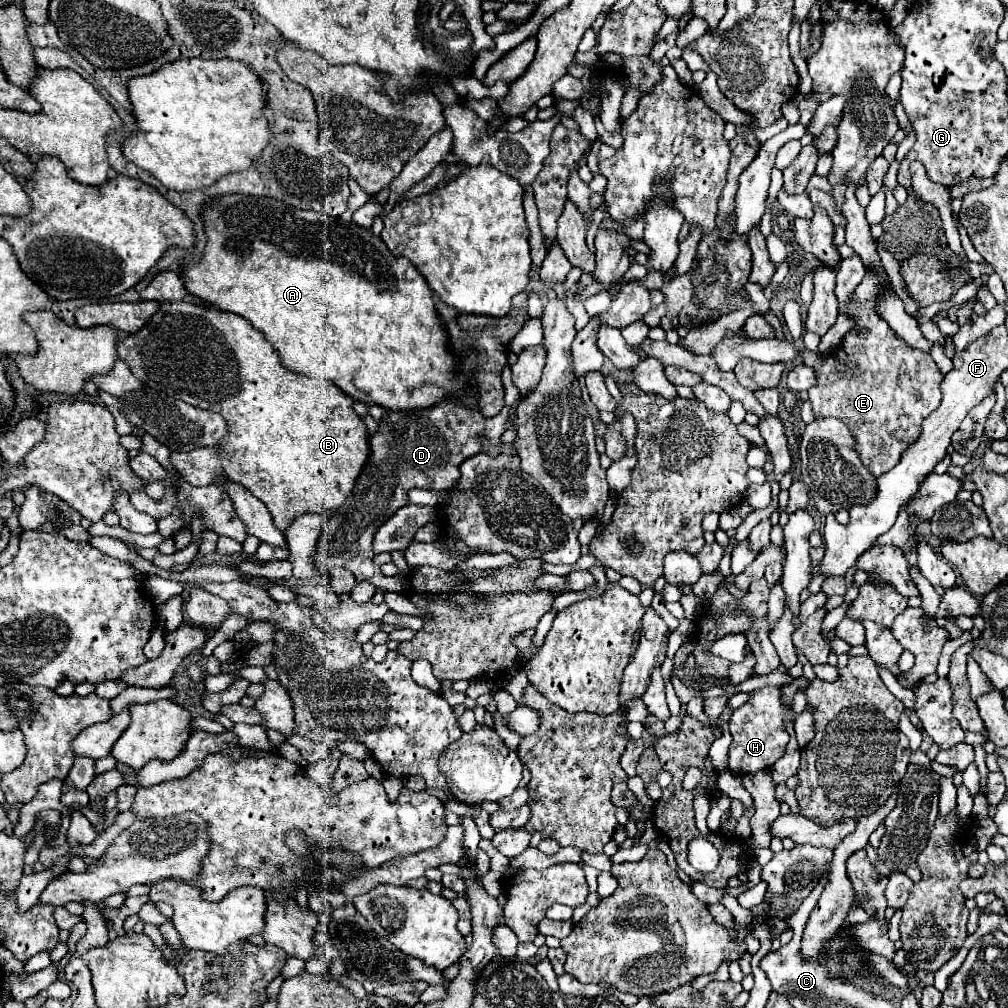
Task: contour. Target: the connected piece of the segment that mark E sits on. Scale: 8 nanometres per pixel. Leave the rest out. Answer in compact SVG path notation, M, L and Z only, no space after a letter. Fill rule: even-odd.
M875 271L875 279L867 273L859 289L855 289L855 301L847 305L847 315L855 317L857 327L847 333L841 349L825 355L823 361L817 361L807 349L801 350L804 364L817 373L817 385L809 389L815 417L841 419L855 437L861 461L875 477L899 463L899 449L915 443L921 433L921 421L941 403L939 385L943 381L933 357L895 337L891 327L871 309L871 293L875 293L875 285L883 285L883 277L885 271ZM859 329L865 329L865 335L857 335Z

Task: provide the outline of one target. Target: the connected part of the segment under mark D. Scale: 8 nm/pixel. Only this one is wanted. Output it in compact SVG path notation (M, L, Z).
M441 401L431 409L387 411L379 421L379 431L369 437L371 461L365 465L353 495L343 503L339 513L331 515L323 529L317 545L317 565L325 571L345 567L357 581L367 579L385 591L407 593L407 587L399 577L385 577L379 571L379 565L373 563L373 537L377 529L407 503L407 491L411 487L431 491L445 491L453 487L461 475L459 465L481 453L485 447L497 445L501 447L501 453L513 453L513 445L501 441L507 419L509 407L503 407L495 417L483 417L477 407L457 401Z

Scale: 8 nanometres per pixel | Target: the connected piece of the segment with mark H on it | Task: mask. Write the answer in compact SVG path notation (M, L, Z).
M761 687L749 693L749 701L733 711L729 719L729 731L731 731L731 747L727 757L727 769L739 777L753 775L761 769L771 767L777 759L785 755L789 733L785 729L785 721L795 721L795 713L791 707L785 707L781 701L781 687Z

